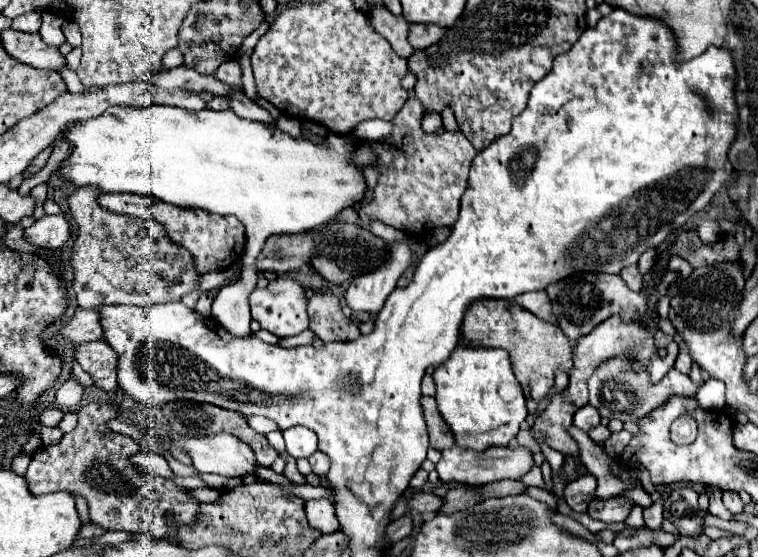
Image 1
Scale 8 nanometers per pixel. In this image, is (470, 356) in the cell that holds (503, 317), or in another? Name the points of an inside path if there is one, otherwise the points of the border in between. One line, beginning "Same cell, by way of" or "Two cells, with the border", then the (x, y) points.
Two cells, with the border (462, 343), (469, 346), (506, 350), (512, 362), (513, 374), (520, 382), (523, 390), (526, 391), (527, 397)

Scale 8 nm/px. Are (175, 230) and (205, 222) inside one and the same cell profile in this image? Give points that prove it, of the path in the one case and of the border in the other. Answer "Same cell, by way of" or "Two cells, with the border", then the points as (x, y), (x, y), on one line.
Same cell, by way of (182, 218), (191, 219)

